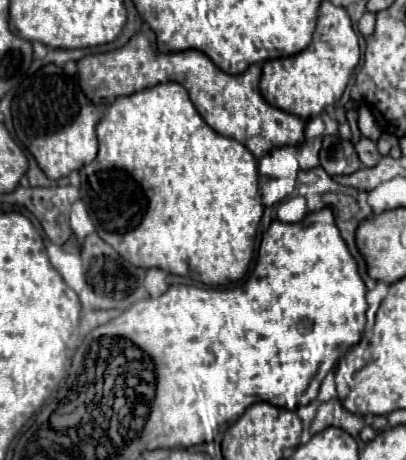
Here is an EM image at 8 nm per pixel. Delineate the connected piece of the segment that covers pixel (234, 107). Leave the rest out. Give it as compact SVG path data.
M139 31L129 39L127 45L101 55L87 55L79 59L77 67L81 89L95 105L111 105L121 95L131 95L157 83L181 83L189 91L193 105L207 121L207 125L211 125L217 133L243 143L257 159L267 155L275 147L297 147L305 141L307 123L297 115L269 105L261 97L261 65L251 65L241 75L227 75L219 67L215 67L213 61L201 51L189 49L167 55L159 53L151 45L147 35Z

